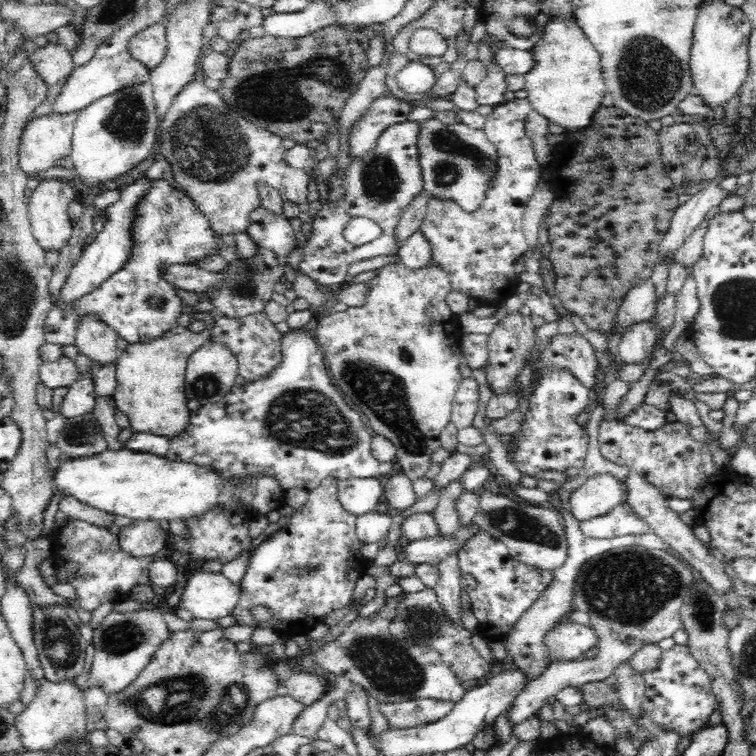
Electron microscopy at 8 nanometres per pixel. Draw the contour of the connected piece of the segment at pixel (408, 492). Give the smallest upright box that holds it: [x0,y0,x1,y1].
[382,464,416,510]

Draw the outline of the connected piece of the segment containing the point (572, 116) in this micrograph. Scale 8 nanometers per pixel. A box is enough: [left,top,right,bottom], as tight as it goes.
[525,16,606,130]

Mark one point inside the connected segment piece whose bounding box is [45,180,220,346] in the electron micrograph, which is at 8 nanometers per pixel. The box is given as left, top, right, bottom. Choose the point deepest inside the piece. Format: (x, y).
(168, 229)

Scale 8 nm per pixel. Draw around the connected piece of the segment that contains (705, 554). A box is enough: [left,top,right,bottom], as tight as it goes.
[625,472,733,596]

